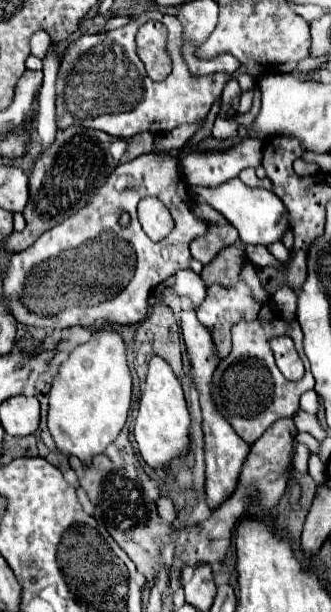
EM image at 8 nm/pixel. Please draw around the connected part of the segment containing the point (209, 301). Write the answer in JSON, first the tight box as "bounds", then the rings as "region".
{"bounds":[197,284,261,358],"region":[[[237,284],[237,286],[231,286],[231,288],[211,286],[207,290],[207,296],[205,296],[203,304],[197,308],[197,318],[211,332],[211,338],[213,338],[213,344],[217,348],[219,358],[225,358],[231,350],[231,326],[235,322],[239,322],[241,318],[245,318],[245,320],[255,318],[255,314],[259,314],[259,308],[261,306],[253,300],[251,290],[245,284]]]}

